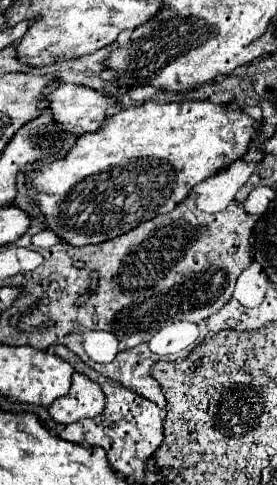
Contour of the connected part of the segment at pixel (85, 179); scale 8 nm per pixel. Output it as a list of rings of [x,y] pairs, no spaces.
[[[210,98],[164,104],[144,102],[116,112],[102,128],[80,136],[64,160],[42,166],[32,178],[32,198],[46,214],[46,228],[54,230],[64,242],[72,246],[100,244],[122,236],[158,214],[172,212],[198,182],[242,158],[248,152],[254,132],[256,120],[244,110],[232,110],[230,104],[216,104]]]

